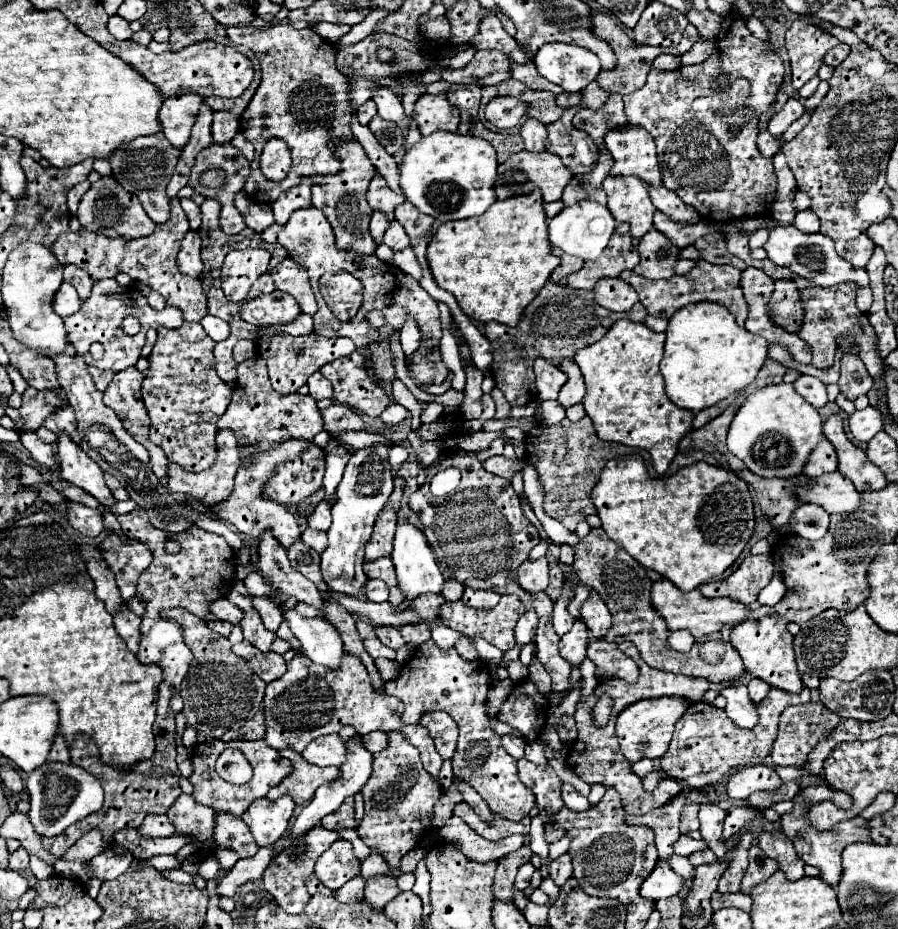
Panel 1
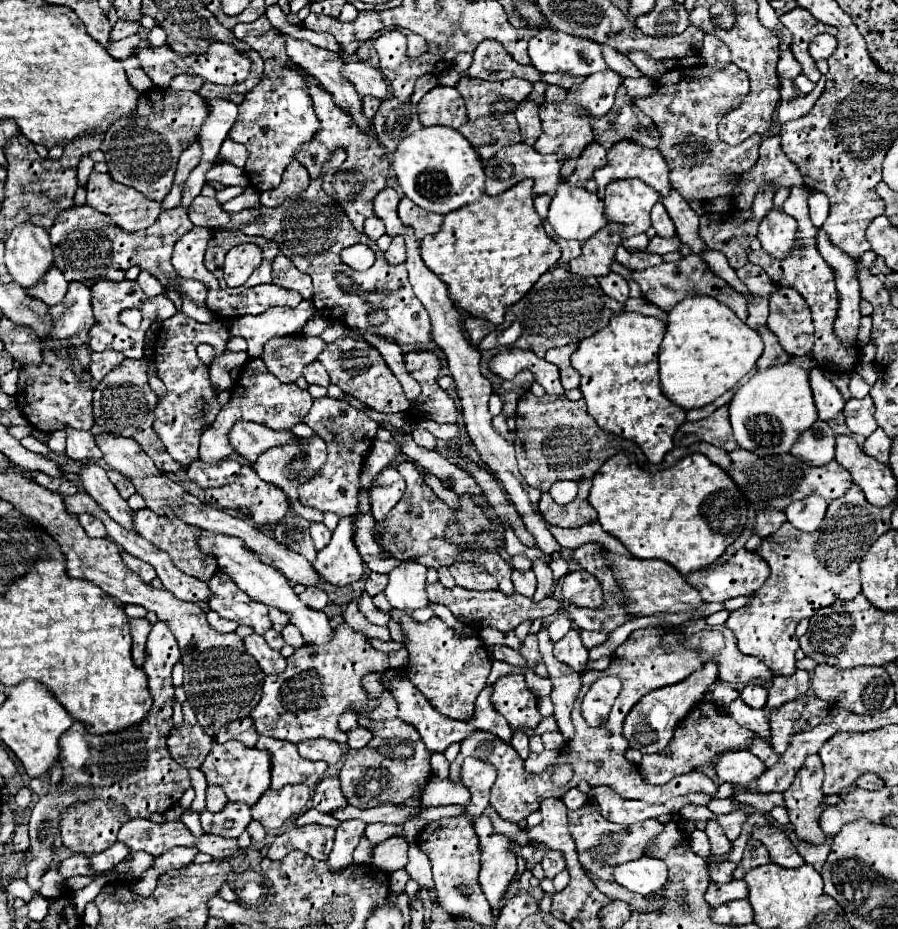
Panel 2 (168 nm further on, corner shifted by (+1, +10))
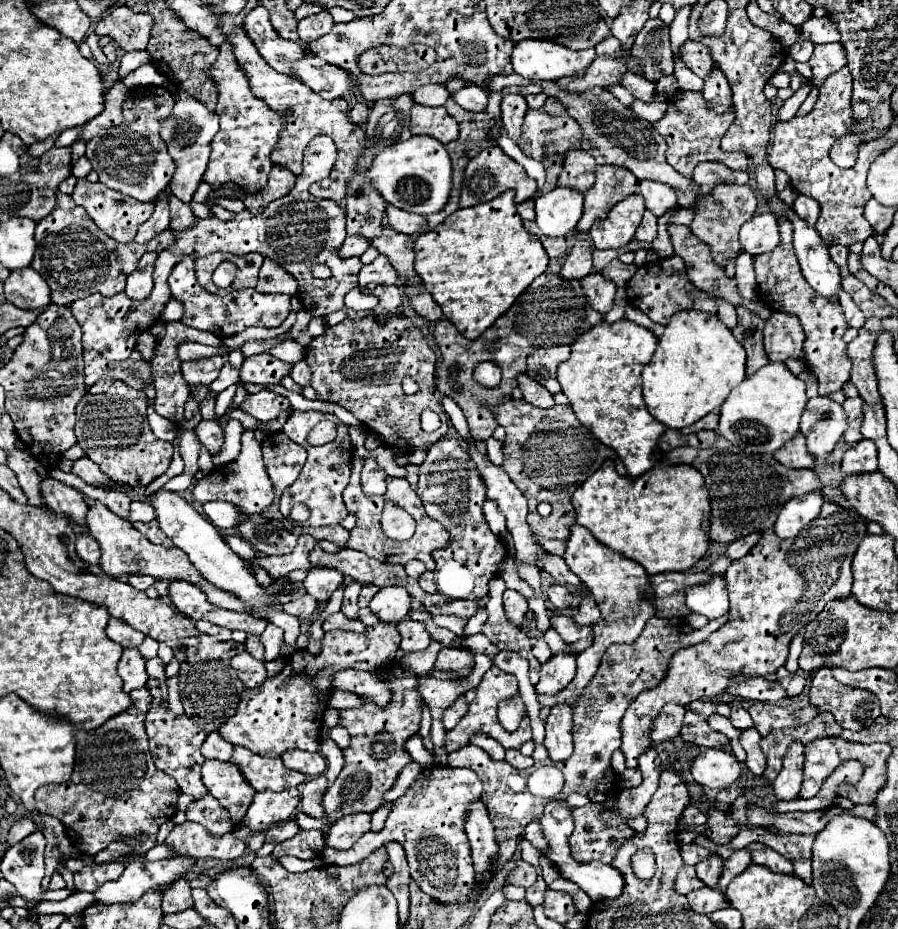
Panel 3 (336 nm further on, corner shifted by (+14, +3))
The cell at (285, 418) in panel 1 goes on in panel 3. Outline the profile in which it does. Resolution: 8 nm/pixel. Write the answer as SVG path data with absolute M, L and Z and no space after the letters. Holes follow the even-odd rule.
M271 391L247 395L247 399L241 403L241 409L259 421L271 421L287 407L289 407L289 401L277 393L271 393Z

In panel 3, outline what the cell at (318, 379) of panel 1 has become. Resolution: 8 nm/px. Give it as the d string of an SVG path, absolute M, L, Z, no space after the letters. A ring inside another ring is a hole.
M299 361L299 363L293 363L293 367L291 367L291 373L289 373L291 377L293 377L293 381L297 383L297 385L301 385L301 387L305 387L305 385L309 385L311 383L311 369L309 369L309 365L305 363L305 361Z

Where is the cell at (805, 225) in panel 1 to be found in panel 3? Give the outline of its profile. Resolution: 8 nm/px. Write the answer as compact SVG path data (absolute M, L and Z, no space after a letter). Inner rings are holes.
M799 195L793 203L793 209L797 211L797 215L801 215L801 219L805 219L809 225L815 225L819 219L819 203L811 197Z

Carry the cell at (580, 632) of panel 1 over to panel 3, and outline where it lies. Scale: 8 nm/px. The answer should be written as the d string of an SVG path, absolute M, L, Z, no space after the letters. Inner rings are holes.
M567 653L553 655L549 663L541 665L539 675L541 679L535 685L535 693L537 695L557 695L575 677L575 655L567 655Z

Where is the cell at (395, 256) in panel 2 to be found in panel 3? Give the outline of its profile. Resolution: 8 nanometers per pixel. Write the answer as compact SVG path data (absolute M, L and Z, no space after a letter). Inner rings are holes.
M379 255L373 263L363 265L363 269L359 271L359 285L367 287L369 283L397 285L397 273L395 273L393 265L389 263L389 259L385 259L383 255Z

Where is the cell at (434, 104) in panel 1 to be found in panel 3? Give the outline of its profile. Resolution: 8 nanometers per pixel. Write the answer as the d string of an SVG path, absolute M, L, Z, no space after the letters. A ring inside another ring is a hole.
M415 103L411 109L411 133L435 137L445 145L459 137L459 127L445 107L425 107Z

